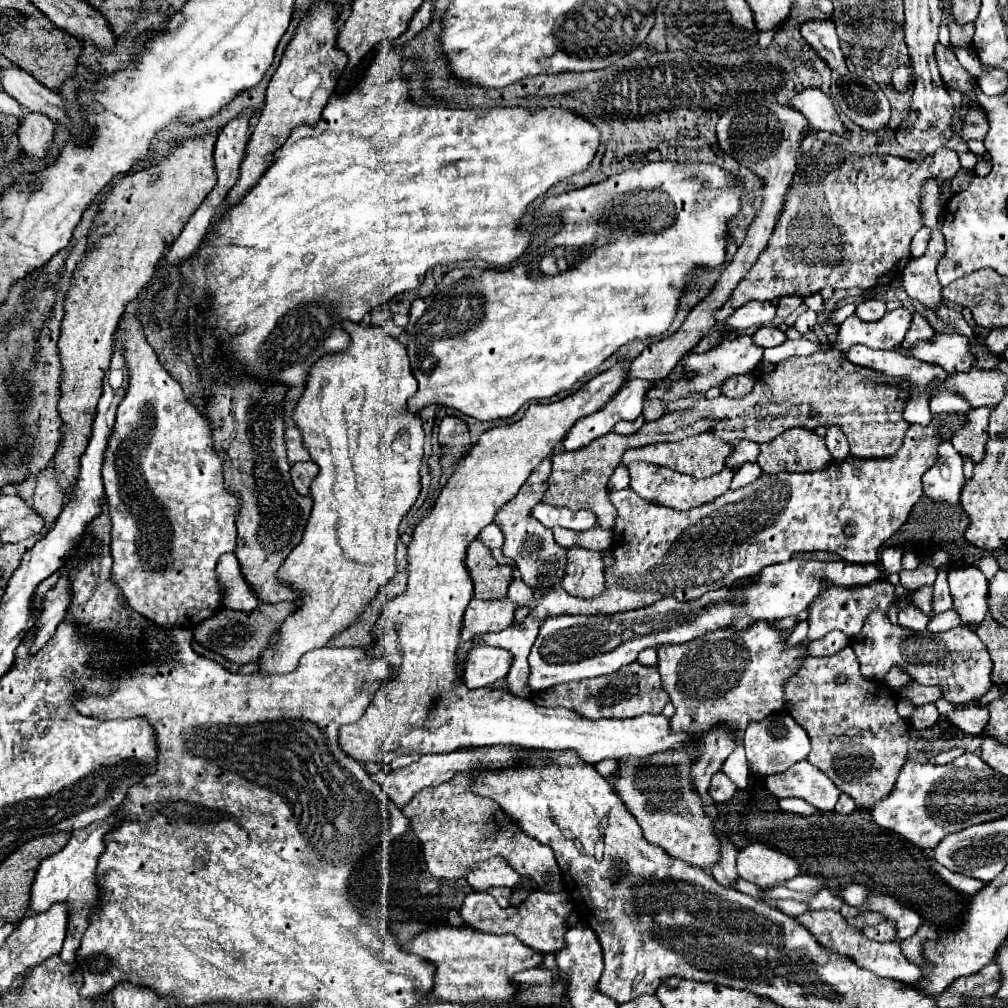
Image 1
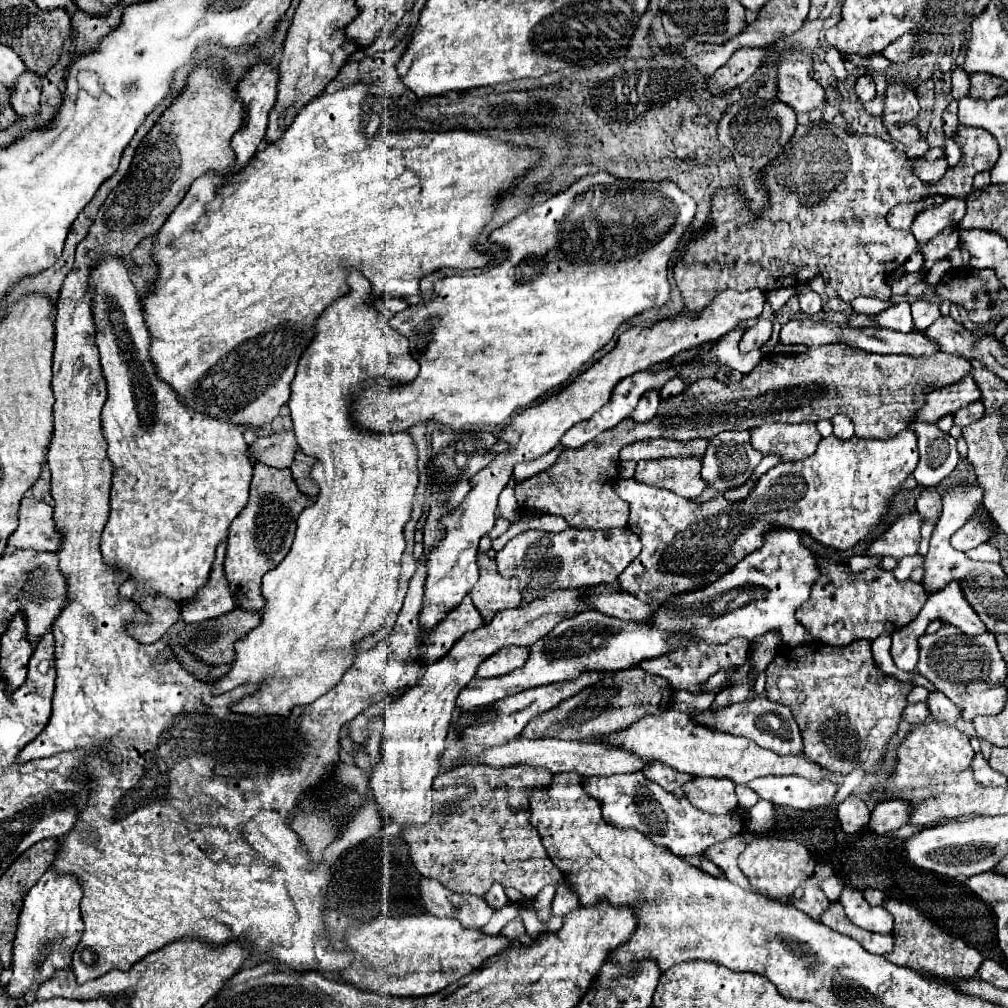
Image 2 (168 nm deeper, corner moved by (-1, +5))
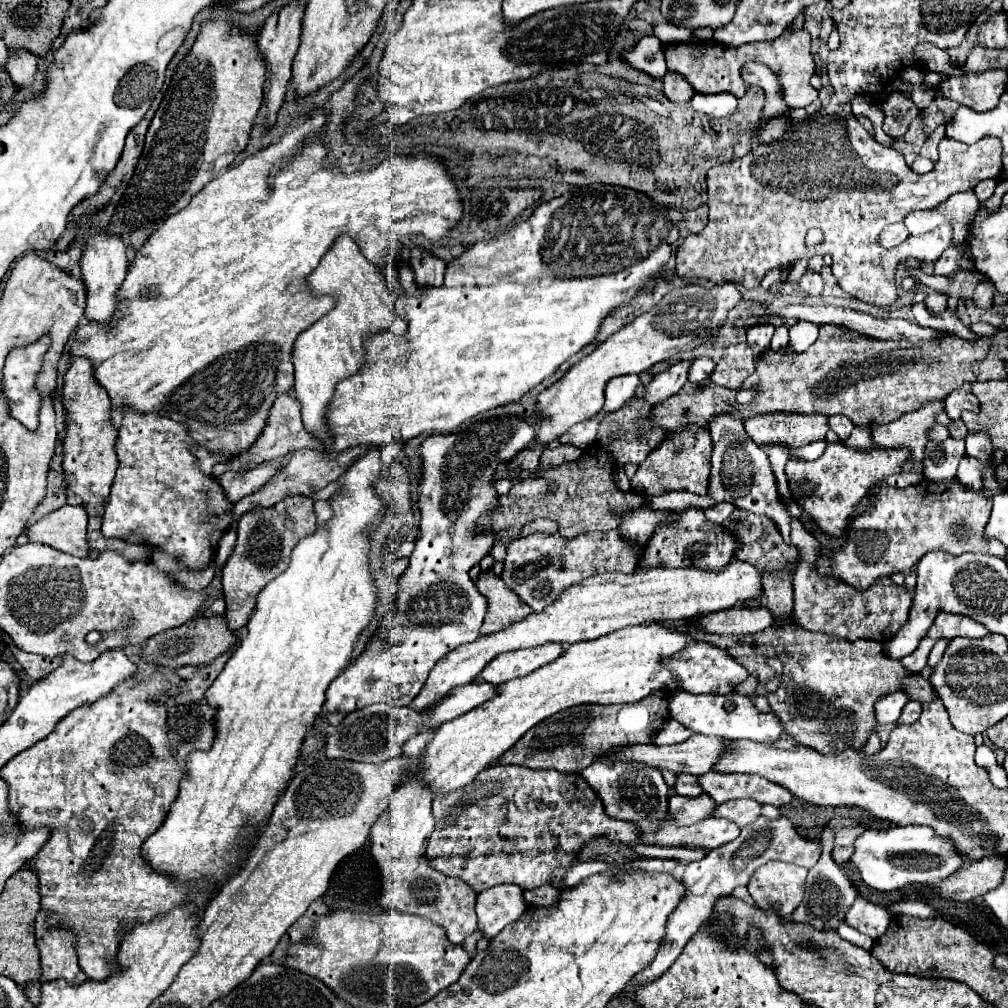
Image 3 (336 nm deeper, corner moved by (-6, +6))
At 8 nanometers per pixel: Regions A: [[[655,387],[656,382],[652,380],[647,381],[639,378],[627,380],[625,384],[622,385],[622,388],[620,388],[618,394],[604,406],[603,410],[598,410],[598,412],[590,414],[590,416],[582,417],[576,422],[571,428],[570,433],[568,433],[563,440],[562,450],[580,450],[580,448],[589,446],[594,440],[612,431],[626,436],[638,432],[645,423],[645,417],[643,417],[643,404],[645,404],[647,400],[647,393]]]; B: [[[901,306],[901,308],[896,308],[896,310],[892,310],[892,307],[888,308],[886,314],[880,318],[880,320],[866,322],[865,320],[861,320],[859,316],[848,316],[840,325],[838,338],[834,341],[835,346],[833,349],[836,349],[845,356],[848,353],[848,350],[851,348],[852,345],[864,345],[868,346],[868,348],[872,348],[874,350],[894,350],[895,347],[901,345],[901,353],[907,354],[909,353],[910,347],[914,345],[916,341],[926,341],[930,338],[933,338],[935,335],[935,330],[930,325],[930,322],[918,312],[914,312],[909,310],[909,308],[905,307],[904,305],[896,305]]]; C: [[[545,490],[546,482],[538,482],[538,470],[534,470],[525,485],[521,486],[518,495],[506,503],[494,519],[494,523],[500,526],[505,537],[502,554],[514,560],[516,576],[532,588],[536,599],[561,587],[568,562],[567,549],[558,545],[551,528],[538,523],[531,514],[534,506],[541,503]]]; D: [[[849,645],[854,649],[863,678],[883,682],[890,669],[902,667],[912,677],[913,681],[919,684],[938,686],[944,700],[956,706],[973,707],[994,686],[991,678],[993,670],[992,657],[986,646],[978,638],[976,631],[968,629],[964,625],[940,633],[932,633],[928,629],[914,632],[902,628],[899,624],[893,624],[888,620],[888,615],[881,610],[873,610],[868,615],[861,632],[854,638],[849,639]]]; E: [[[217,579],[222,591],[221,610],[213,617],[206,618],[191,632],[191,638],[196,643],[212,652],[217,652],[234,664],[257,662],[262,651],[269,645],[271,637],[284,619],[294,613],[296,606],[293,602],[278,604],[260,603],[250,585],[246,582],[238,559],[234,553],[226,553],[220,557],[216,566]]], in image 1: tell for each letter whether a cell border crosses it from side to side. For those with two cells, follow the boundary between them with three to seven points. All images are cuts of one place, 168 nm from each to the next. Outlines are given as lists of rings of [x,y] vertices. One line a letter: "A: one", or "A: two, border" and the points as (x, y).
A: two, border (642, 415), (632, 420), (620, 420), (612, 428), (613, 430)
B: two, border (913, 311), (911, 323), (901, 344)
C: one
D: one
E: two, border (261, 603), (249, 611), (236, 611), (226, 607), (221, 608)

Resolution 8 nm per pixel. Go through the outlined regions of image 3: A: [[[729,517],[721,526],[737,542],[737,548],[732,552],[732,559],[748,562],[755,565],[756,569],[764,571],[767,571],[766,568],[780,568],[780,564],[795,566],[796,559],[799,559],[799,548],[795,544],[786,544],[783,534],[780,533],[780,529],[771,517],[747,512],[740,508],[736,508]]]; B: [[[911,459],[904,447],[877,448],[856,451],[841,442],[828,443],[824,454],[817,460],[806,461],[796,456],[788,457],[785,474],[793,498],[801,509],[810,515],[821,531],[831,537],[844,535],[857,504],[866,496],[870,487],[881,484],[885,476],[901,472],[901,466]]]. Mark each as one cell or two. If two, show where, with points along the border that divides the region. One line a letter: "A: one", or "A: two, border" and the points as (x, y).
A: one
B: one

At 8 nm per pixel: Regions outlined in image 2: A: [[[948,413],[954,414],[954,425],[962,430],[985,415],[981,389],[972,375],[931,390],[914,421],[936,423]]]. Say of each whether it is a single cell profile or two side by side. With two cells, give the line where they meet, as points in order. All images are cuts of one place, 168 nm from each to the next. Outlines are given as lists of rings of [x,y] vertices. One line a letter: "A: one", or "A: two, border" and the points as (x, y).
A: two, border (981, 401), (970, 402), (953, 413)

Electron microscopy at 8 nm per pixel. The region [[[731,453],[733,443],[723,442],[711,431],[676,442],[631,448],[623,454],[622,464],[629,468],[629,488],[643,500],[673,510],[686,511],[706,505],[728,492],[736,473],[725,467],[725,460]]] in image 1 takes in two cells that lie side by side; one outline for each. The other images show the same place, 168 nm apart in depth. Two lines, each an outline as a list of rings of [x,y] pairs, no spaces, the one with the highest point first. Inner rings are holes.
[[[711,431],[676,442],[647,444],[647,446],[640,446],[640,448],[631,448],[623,454],[622,464],[628,467],[632,462],[652,463],[689,474],[697,479],[704,479],[721,472],[725,468],[726,458],[731,453],[733,453],[733,443],[723,442],[721,438],[717,438],[714,431]]]
[[[632,462],[628,468],[630,475],[629,488],[632,488],[643,500],[679,511],[691,510],[706,505],[718,496],[725,494],[730,489],[732,477],[736,473],[735,470],[725,467],[721,472],[710,476],[710,478],[697,479],[689,474],[683,474],[683,472],[677,472],[652,463]]]

